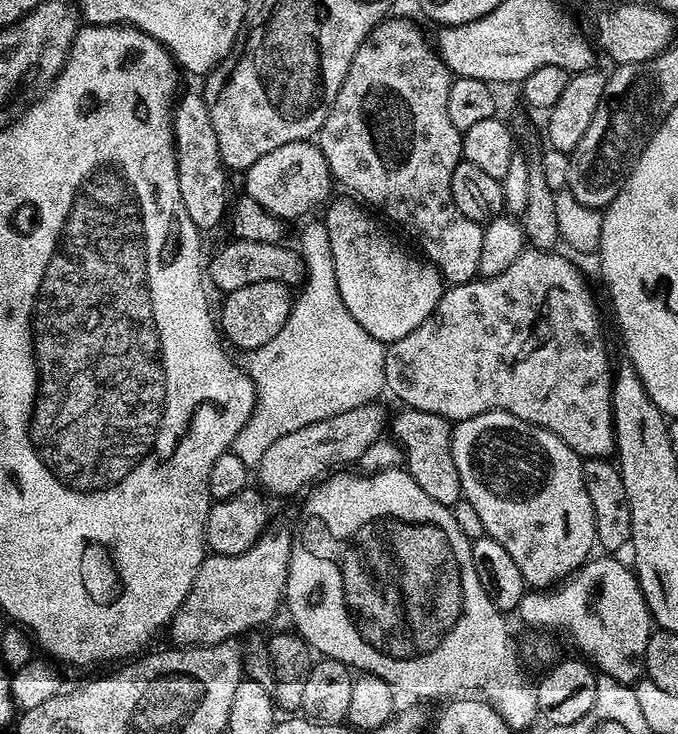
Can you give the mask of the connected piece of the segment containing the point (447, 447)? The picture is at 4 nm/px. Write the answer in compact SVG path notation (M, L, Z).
M409 408L399 409L401 412L391 417L390 436L399 444L404 452L403 467L434 498L434 502L451 506L458 502L464 495L462 482L458 478L458 466L454 466L454 454L452 453L452 429L453 425L438 414L430 414L426 410Z

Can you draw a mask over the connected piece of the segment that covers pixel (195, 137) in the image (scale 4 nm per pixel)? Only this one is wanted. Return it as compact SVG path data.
M183 94L175 101L173 107L172 117L172 137L174 138L174 150L176 151L176 165L178 166L178 194L182 194L182 206L186 206L186 214L190 214L190 222L194 222L194 226L199 228L201 233L208 234L211 228L216 228L220 223L225 223L226 213L230 208L230 196L228 200L228 176L224 166L224 160L220 157L220 151L218 150L218 137L215 135L214 126L210 120L209 108L206 106L203 97L199 94Z

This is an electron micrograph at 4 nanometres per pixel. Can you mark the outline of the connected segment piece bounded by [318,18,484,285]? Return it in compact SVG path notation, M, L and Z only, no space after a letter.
M385 18L381 20L362 42L362 46L358 46L358 50L350 62L350 70L338 90L338 98L334 98L326 122L322 122L318 133L318 145L329 164L333 181L337 185L340 186L341 184L342 187L349 188L353 192L349 192L353 197L359 198L365 205L373 204L377 208L377 210L375 209L377 213L385 212L394 223L408 228L409 234L416 239L417 246L421 248L419 251L422 253L423 259L435 266L449 285L469 284L478 276L478 258L482 255L482 234L484 230L481 224L466 218L466 214L462 214L458 210L458 206L454 206L454 198L450 190L450 178L454 174L454 166L458 166L462 159L462 134L456 129L454 122L450 122L450 113L447 107L450 99L450 86L454 77L442 62L439 52L430 43L429 37L427 40L408 20L392 19Z

